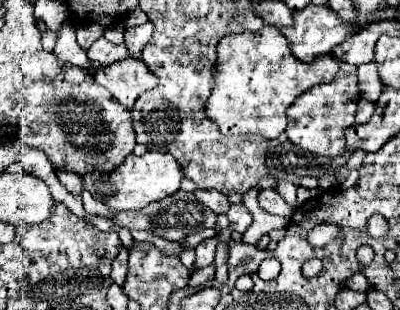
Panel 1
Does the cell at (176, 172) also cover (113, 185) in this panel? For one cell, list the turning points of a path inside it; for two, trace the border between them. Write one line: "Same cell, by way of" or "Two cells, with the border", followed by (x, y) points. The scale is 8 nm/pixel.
Same cell, by way of (144, 183)

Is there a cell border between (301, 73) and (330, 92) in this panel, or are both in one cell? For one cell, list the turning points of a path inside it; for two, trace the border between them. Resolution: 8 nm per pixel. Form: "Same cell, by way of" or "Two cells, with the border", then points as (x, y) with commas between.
Two cells, with the border (283, 135), (288, 125), (286, 110), (294, 104), (297, 97), (302, 96), (311, 87), (333, 81), (339, 69), (341, 69), (341, 62)

